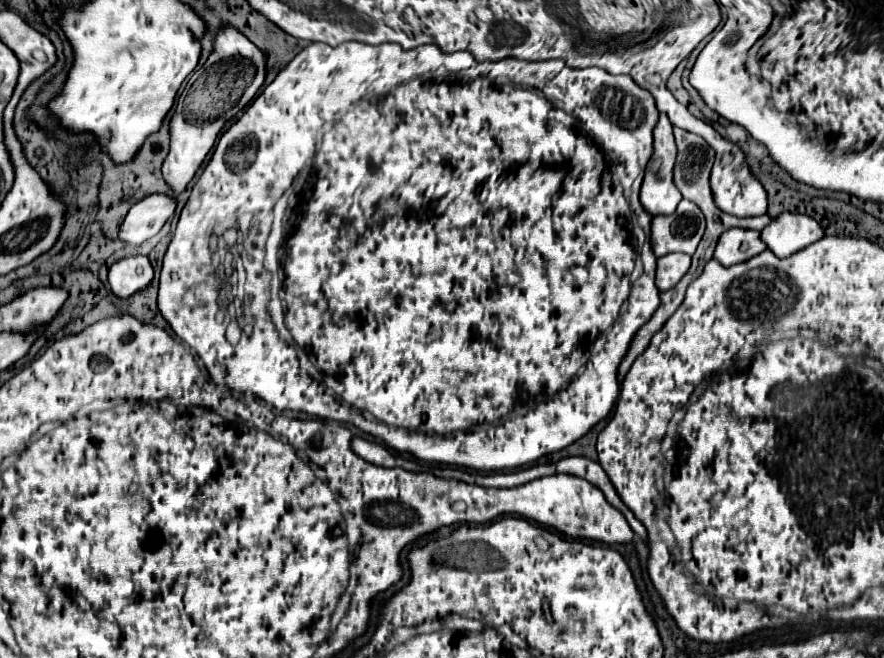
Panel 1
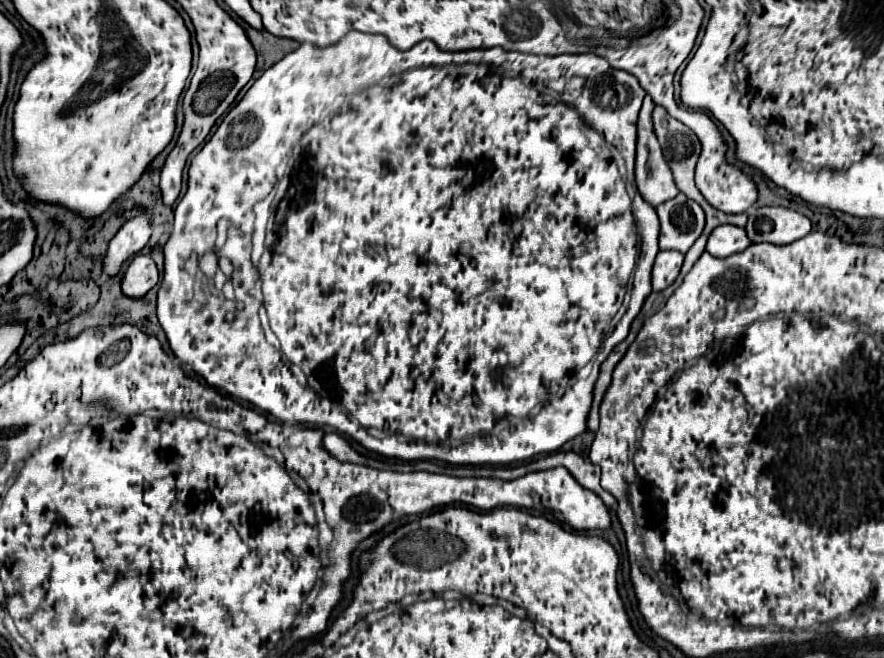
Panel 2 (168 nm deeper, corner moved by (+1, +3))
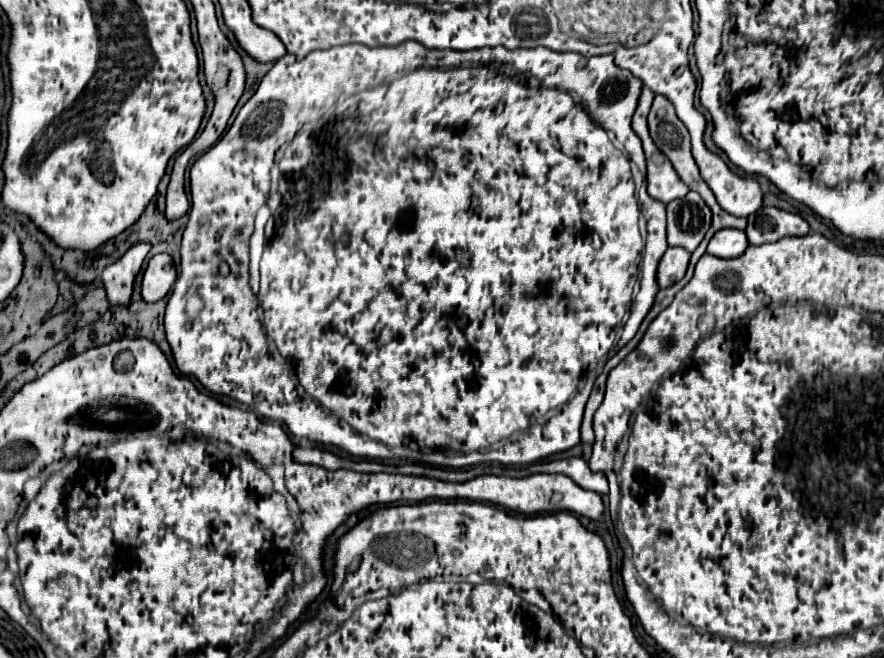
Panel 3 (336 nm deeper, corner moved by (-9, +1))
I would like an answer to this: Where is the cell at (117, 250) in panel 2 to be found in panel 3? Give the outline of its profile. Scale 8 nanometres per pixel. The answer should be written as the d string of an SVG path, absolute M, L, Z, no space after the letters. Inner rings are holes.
M136 243L116 263L112 263L104 269L102 283L104 283L104 289L108 293L110 303L128 305L134 279L140 271L142 261L148 255L148 251L150 251L150 243Z

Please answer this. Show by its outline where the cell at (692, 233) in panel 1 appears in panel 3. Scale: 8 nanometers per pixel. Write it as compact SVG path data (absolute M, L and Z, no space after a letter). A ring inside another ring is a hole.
M690 191L684 199L676 199L666 205L668 211L668 245L694 251L710 229L712 213L696 191Z

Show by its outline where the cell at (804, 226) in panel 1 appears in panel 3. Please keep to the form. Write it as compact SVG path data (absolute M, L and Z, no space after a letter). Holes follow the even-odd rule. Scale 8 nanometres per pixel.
M776 207L758 209L748 217L748 227L746 227L750 245L772 243L782 237L804 237L808 233L810 225L800 215Z

